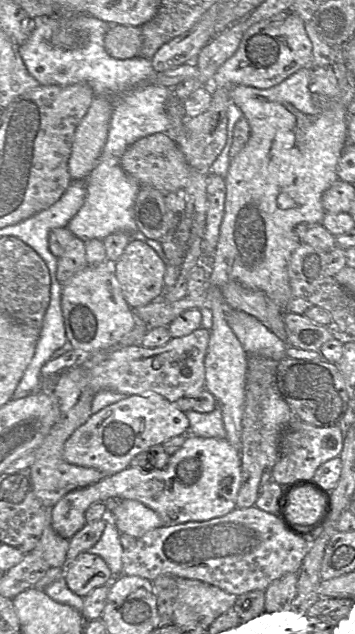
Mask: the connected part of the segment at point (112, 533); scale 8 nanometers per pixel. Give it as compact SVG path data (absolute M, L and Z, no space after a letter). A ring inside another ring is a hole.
M109 518L100 540L88 551L101 557L114 576L125 575L123 571L124 548L120 540L120 532Z

